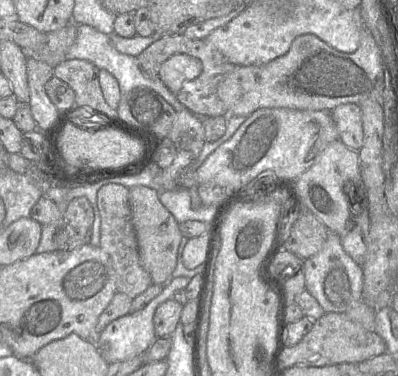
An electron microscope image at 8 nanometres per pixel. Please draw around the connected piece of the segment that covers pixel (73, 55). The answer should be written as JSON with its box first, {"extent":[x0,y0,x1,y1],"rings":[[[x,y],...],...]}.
{"extent":[66,25,186,111],"rings":[[[77,25],[77,33],[74,43],[66,52],[66,59],[80,59],[91,62],[98,70],[108,71],[118,82],[122,95],[129,93],[136,88],[149,88],[157,92],[170,104],[175,111],[186,109],[159,78],[150,78],[140,69],[136,57],[120,53],[111,44],[109,35],[97,31],[91,26]]]}

